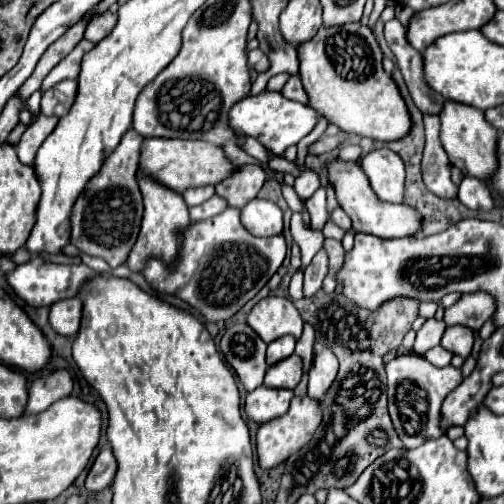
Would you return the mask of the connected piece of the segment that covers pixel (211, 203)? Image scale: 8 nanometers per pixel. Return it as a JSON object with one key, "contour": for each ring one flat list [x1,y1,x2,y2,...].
{"contour":[[213,196,213,198,211,198,211,200,207,200,205,204,199,204,199,206,189,208,191,222,201,222,201,220,213,218,213,216,221,214,225,208,227,208,227,202,225,202,223,198,219,198,219,196]]}

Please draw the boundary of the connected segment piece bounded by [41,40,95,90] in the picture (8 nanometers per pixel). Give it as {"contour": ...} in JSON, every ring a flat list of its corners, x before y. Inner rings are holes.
{"contour":[[81,40,81,42,47,74,47,78,43,80,41,90,49,90,53,84,57,84,57,82,61,82,61,80,77,78,79,72,81,72,81,58,83,58,93,46,95,46,95,44,89,42,89,40]]}

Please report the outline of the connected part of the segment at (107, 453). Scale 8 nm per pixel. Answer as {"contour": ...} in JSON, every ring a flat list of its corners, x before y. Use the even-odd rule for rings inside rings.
{"contour":[[103,448,87,474,85,488,89,492,101,492,101,490,109,488,115,478,115,472,117,472,117,460,115,460,111,448]]}

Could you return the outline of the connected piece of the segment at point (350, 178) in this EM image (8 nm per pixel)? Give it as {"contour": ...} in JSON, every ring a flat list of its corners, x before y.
{"contour":[[335,158,325,164,325,170,329,184,335,188,339,206,353,220,355,232,373,234,379,238,403,238,403,236,413,236,421,228,421,216,417,210,405,204,387,204,377,200,375,192,369,188,367,176,361,172,361,166,357,162,345,162,341,158]]}

